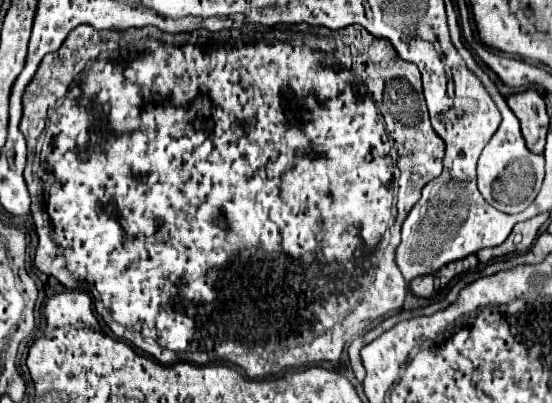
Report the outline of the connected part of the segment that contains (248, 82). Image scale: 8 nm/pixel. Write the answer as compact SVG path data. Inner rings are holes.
M79 25L73 29L61 49L49 53L41 61L37 75L23 95L21 133L25 139L37 139L41 135L35 147L27 147L25 169L29 189L37 189L31 191L31 215L39 235L39 247L35 253L35 267L39 271L55 277L67 289L81 289L91 295L99 293L99 301L111 317L113 333L139 349L155 353L161 363L205 365L229 361L239 365L247 377L277 375L287 369L303 369L319 361L337 363L345 343L361 335L359 325L363 321L375 321L389 311L403 307L407 283L401 279L401 273L393 263L393 251L401 241L401 223L419 201L421 189L441 173L443 143L429 121L419 69L413 63L403 61L391 41L377 39L361 27L361 87L357 87L353 67L341 67L337 59L331 59L331 39L329 51L317 51L313 43L293 39L293 25L243 25L241 29L209 31L209 39L205 39L205 29L193 33L169 33L169 43L161 43L161 39L133 39L133 29L97 31L109 34L109 37L101 35L101 47L97 47L97 39L93 45L91 25ZM93 47L98 49L95 58ZM91 59L93 63L83 71L85 63ZM389 137L395 141L399 167L397 215L393 227L389 227L389 219L395 169ZM151 339L155 339L157 345L153 345Z

